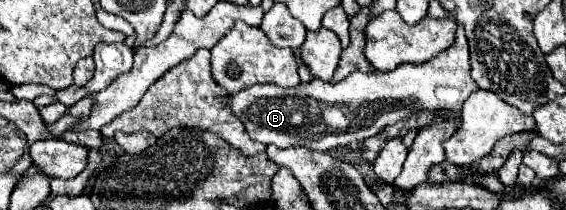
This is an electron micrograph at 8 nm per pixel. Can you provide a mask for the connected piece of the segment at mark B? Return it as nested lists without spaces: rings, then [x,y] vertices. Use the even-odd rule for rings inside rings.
[[[459,25],[455,33],[455,43],[427,63],[405,63],[389,73],[355,71],[339,83],[323,83],[321,79],[313,79],[311,83],[301,83],[291,89],[277,85],[253,85],[231,95],[227,103],[231,105],[233,113],[243,121],[251,139],[255,141],[261,141],[265,145],[273,143],[281,149],[299,145],[313,151],[329,151],[351,141],[361,143],[363,139],[369,139],[371,135],[383,131],[387,125],[409,119],[413,113],[419,111],[461,111],[465,99],[477,89],[479,87],[471,77],[469,45],[465,39],[465,31],[461,31]],[[325,107],[337,107],[343,111],[345,121],[341,129],[329,125],[323,119]]]

